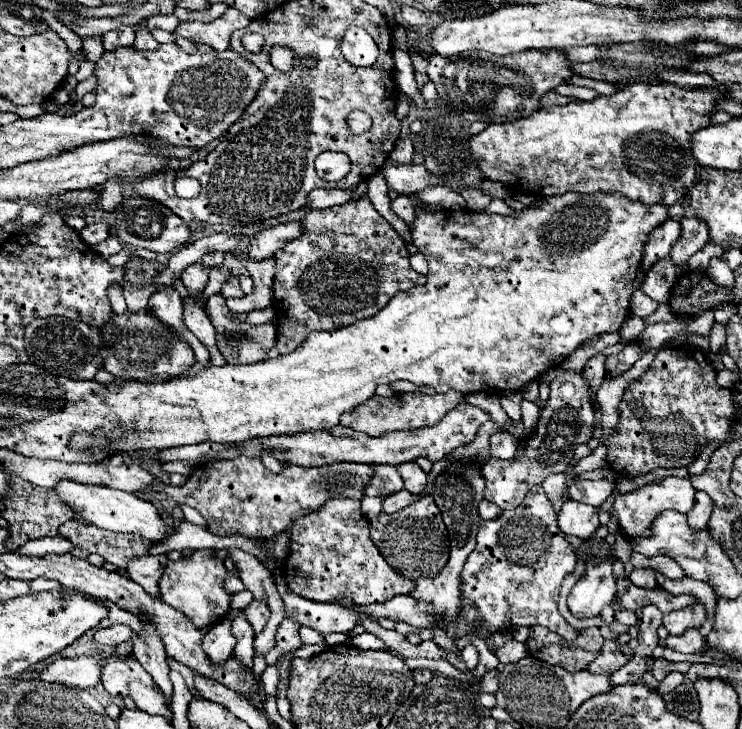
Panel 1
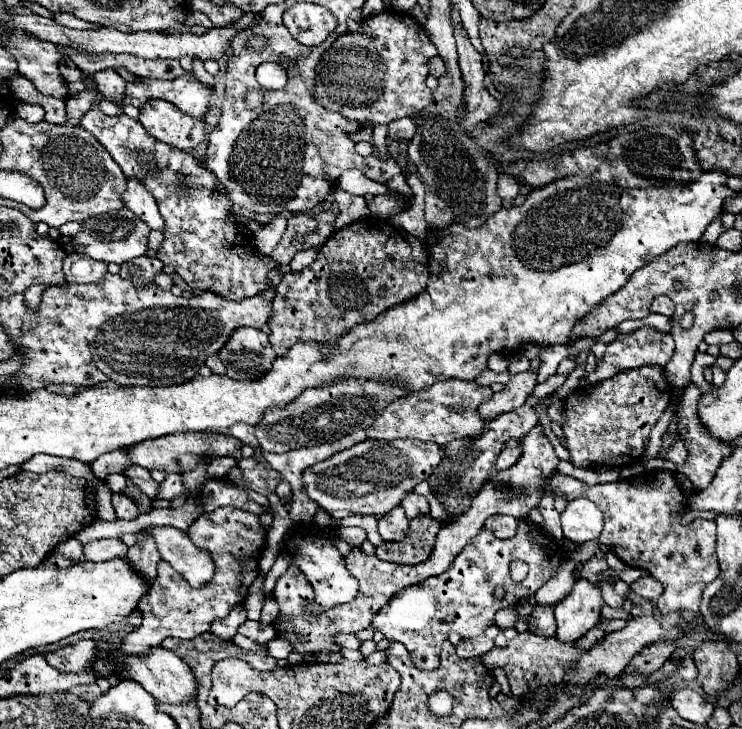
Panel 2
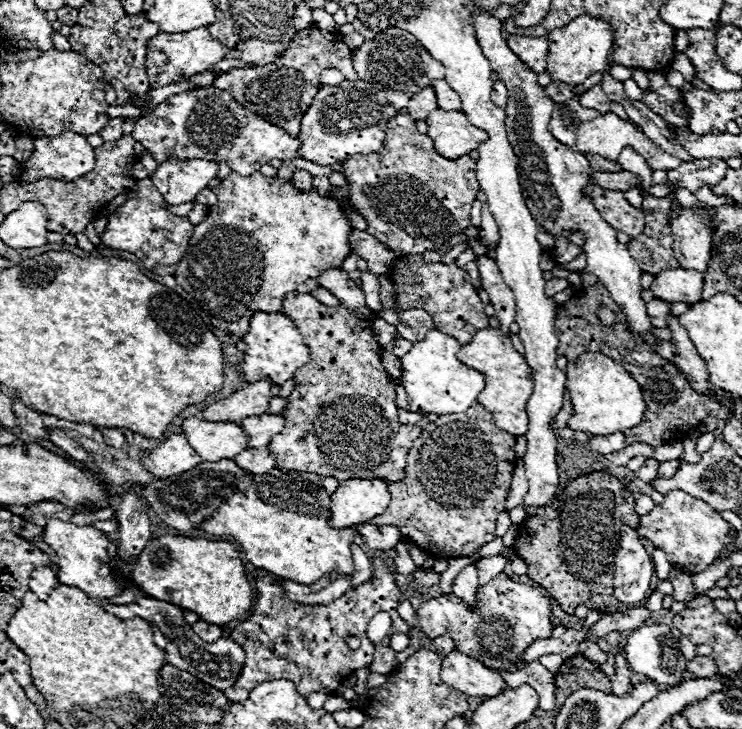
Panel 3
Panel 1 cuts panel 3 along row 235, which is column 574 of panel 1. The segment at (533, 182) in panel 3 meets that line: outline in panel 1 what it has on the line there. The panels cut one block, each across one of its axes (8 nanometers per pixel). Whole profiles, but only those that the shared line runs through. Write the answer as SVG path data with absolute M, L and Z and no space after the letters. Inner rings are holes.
M592 536L592 538L584 540L580 544L580 548L576 548L574 554L576 554L578 562L586 564L586 572L584 572L584 576L578 578L578 582L570 590L570 594L568 594L568 608L570 608L570 612L576 618L594 618L594 616L600 616L602 608L606 604L610 604L614 594L616 594L616 576L614 576L614 570L612 570L612 564L618 560L616 550L604 538Z

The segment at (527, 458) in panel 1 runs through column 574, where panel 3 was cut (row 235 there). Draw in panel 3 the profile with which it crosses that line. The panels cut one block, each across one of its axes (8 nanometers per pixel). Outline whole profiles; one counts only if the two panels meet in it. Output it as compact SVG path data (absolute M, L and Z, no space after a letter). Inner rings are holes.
M408 112L388 122L384 146L376 154L358 154L342 162L350 204L368 222L368 234L390 246L396 256L440 248L450 234L470 226L470 208L480 190L470 156L448 162L436 154L432 138L416 130Z

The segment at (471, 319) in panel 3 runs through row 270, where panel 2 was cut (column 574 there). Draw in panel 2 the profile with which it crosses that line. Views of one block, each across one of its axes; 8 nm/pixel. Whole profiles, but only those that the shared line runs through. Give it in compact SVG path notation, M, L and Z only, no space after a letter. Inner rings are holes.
M642 366L642 368L632 368L624 370L604 382L590 384L590 386L580 386L576 392L570 392L562 400L562 410L564 410L564 424L562 424L562 434L566 438L566 448L570 452L570 462L578 468L592 468L592 466L610 466L610 468L622 468L622 466L632 466L642 458L650 430L662 416L666 404L670 402L670 386L664 378L664 370L658 366Z

